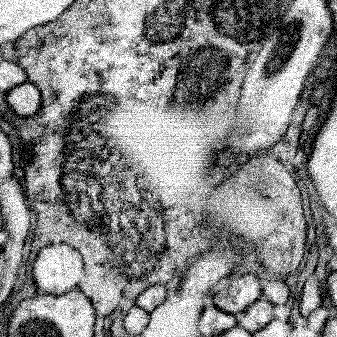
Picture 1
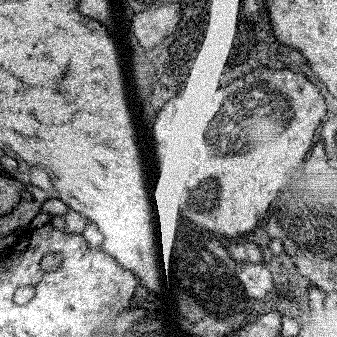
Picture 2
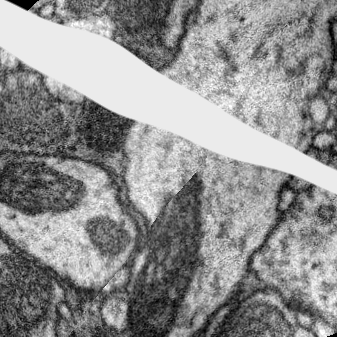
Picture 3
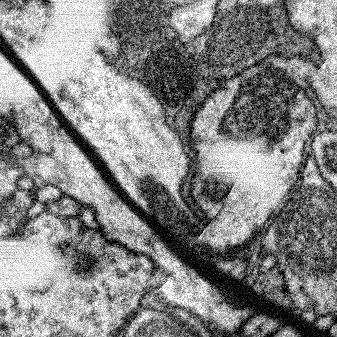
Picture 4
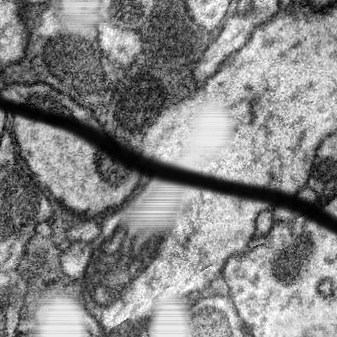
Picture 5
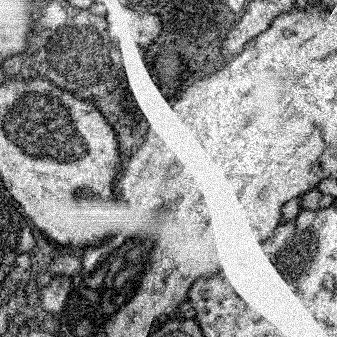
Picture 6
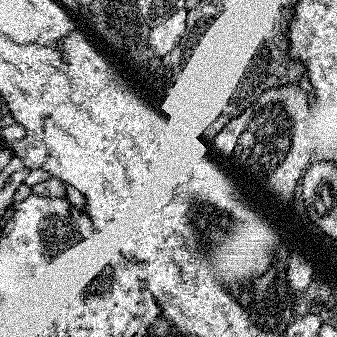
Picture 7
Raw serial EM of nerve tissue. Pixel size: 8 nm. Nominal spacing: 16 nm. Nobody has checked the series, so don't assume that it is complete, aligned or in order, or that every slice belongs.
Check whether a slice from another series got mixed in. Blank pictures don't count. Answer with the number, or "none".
1

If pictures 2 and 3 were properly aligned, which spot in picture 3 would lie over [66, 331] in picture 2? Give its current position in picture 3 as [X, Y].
[326, 285]

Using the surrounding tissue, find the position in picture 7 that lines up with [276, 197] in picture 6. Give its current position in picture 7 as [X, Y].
[93, 188]

